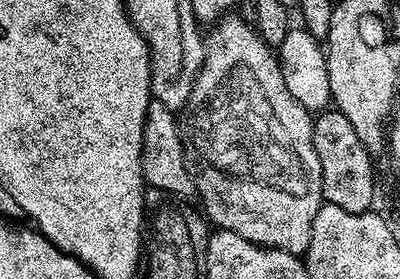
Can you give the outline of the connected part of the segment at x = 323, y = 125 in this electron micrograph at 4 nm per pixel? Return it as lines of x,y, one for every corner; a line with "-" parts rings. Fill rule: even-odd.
334,109
320,111
313,119
313,149
321,161
321,185
326,202
345,209
345,213
365,213
372,210
375,199
375,167
367,147
361,145
349,117

